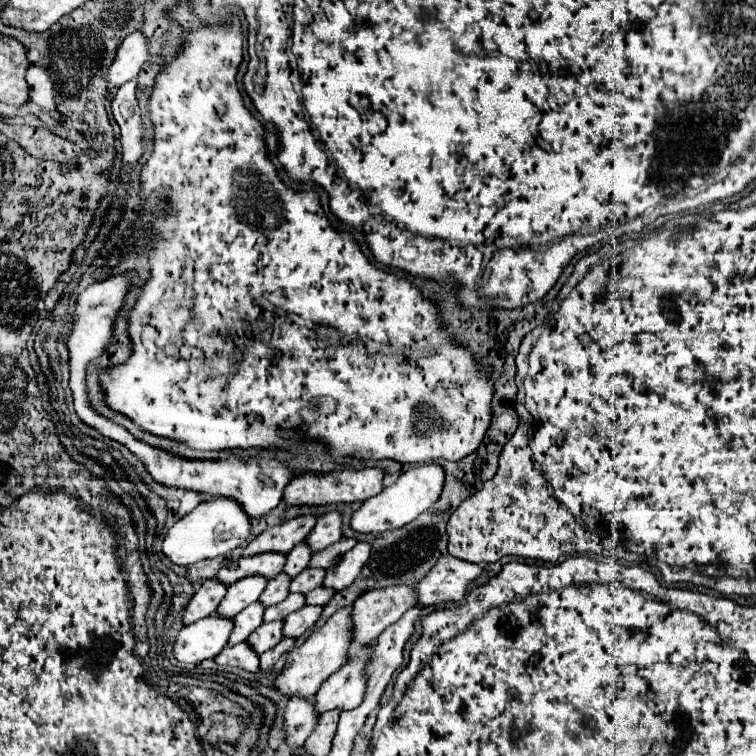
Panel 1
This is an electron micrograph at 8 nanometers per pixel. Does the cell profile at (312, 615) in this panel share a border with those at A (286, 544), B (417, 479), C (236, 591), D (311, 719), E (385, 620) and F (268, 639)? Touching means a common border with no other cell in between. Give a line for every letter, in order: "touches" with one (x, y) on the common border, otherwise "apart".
A: apart
B: apart
C: apart
D: apart
E: apart
F: touches (282, 628)

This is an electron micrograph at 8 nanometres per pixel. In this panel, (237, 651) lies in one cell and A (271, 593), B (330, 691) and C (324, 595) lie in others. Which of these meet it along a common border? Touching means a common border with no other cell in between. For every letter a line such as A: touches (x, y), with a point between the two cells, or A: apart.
A: apart
B: apart
C: apart

